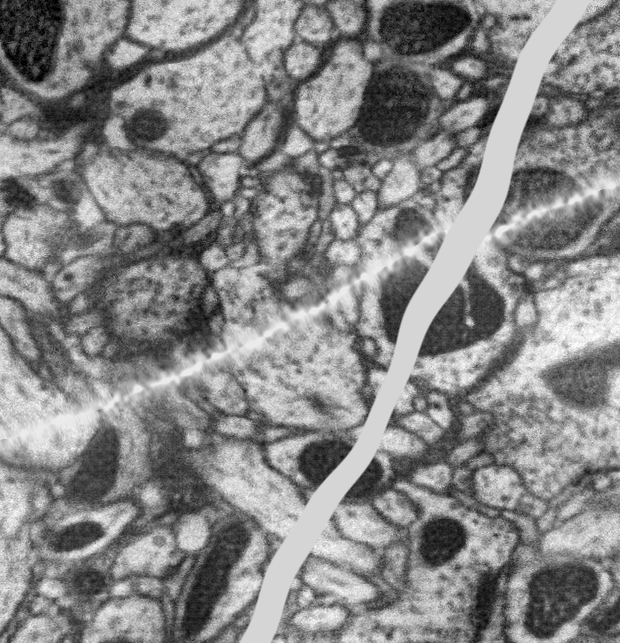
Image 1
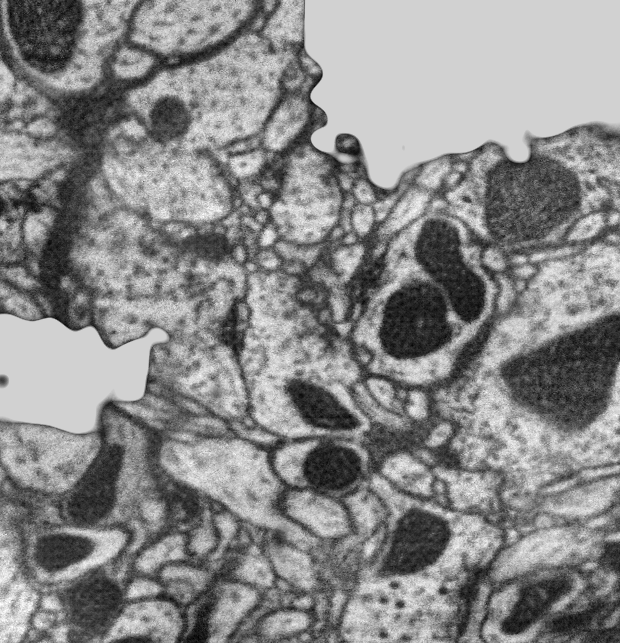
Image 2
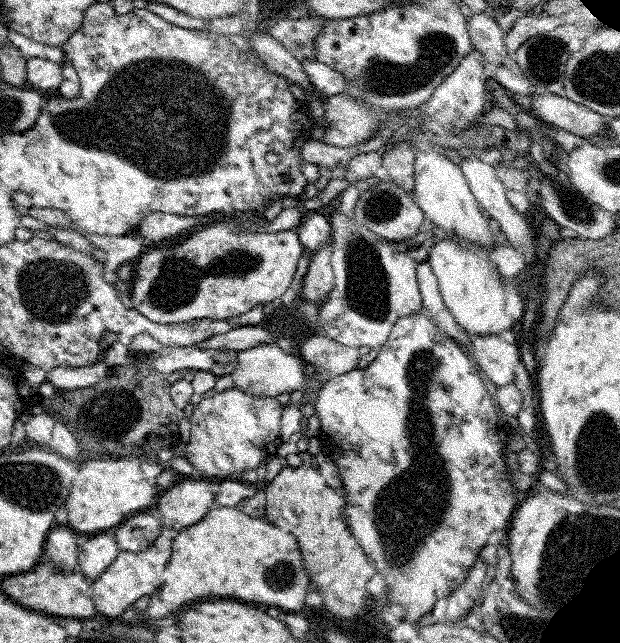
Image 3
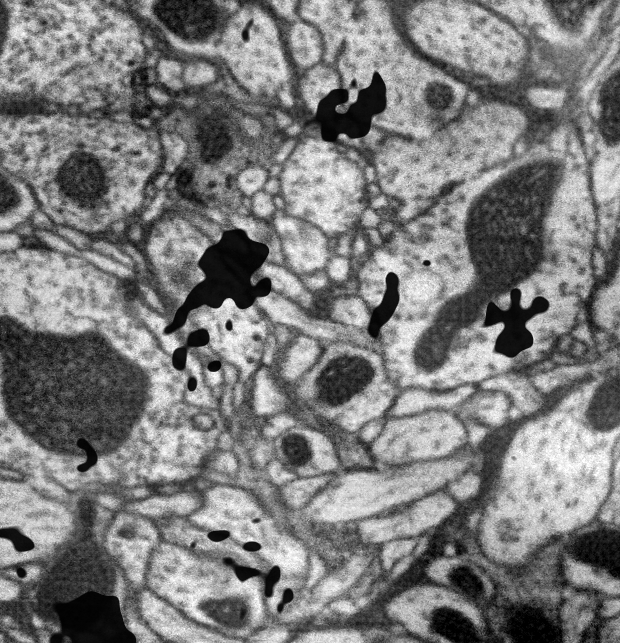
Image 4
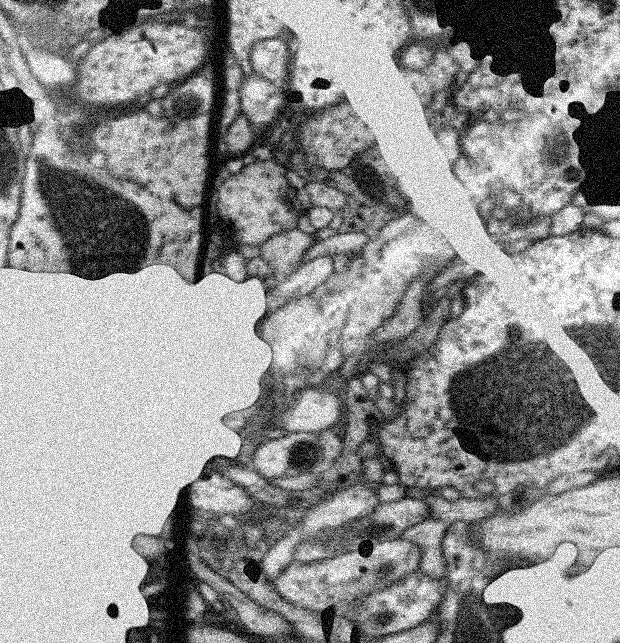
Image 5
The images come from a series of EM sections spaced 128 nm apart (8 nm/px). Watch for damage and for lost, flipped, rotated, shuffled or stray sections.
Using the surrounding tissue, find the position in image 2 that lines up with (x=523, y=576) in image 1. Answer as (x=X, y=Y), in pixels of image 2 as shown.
(x=504, y=573)

